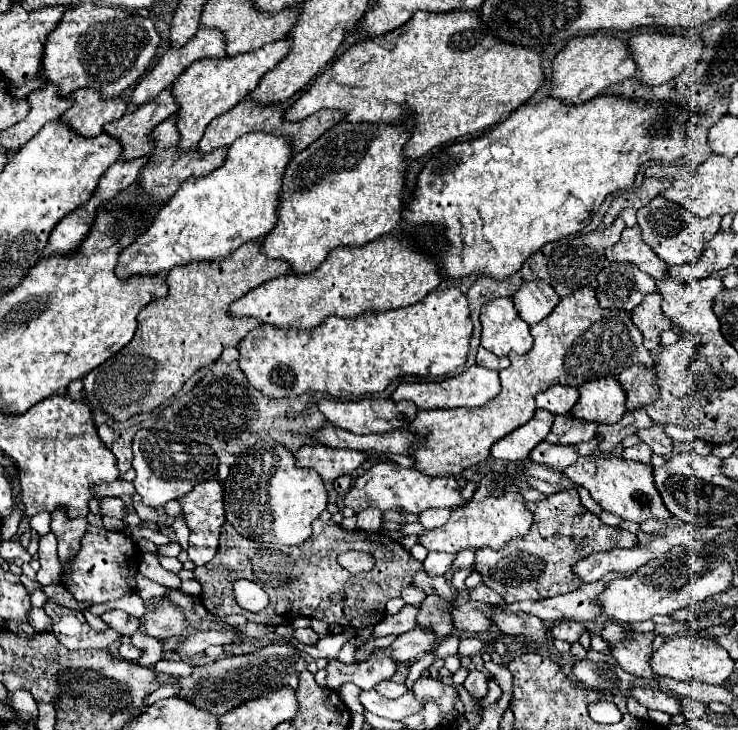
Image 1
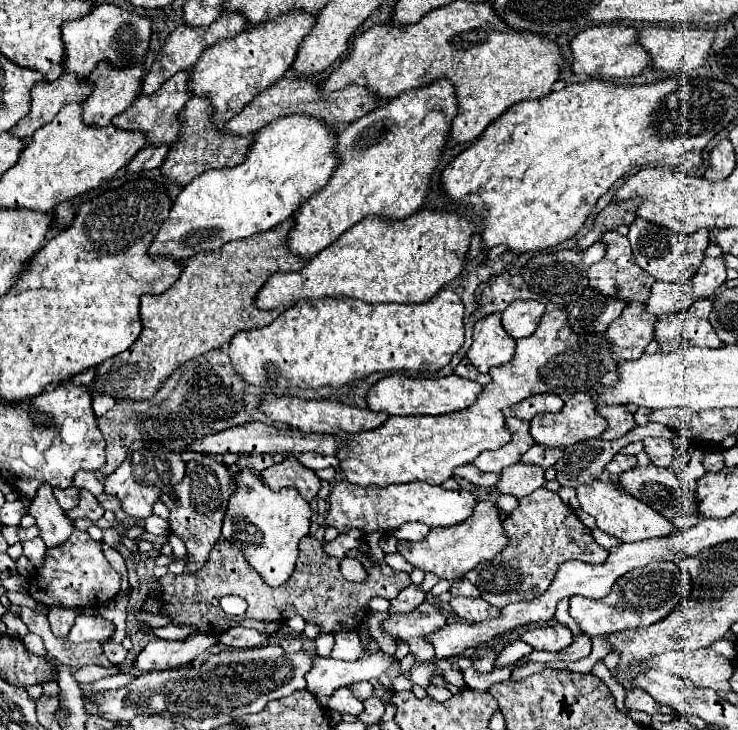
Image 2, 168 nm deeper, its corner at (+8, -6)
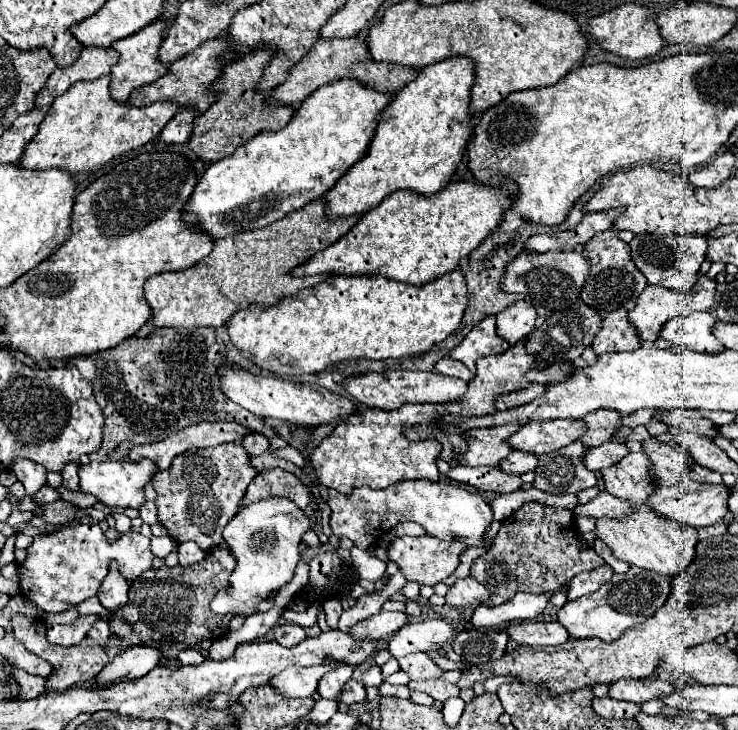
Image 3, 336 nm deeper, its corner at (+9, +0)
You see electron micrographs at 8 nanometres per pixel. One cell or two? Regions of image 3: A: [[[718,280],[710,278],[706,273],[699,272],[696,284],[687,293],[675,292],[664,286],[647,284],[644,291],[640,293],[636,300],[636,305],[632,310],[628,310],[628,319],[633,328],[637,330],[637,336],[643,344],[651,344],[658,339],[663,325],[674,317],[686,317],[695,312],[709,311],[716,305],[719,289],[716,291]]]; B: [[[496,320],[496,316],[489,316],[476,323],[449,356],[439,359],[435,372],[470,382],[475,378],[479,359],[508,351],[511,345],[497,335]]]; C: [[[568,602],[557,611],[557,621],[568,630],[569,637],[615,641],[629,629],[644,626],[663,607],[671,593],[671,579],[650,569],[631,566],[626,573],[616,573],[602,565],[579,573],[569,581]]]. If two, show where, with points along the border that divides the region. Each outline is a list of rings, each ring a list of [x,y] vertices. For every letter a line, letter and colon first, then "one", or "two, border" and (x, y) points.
A: one
B: two, border (449, 356), (461, 360), (474, 373)
C: two, border (614, 572), (606, 582), (595, 590), (568, 600)

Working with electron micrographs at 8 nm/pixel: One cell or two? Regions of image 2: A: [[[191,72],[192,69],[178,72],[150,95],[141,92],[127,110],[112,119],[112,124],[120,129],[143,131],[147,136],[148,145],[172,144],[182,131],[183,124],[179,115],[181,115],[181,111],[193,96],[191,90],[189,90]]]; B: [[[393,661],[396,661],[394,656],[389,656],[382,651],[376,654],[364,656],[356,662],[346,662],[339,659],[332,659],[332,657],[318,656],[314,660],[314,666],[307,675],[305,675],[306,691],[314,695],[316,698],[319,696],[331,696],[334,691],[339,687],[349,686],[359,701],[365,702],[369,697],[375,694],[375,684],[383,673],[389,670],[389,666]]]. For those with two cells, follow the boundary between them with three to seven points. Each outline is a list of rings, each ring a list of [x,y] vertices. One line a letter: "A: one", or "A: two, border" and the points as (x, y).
A: one
B: two, border (375, 683), (368, 680), (358, 680), (348, 685)

